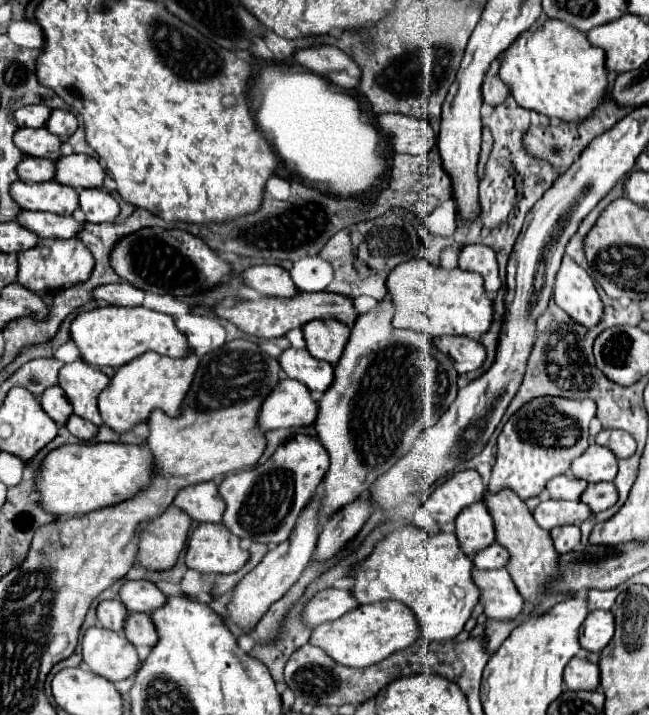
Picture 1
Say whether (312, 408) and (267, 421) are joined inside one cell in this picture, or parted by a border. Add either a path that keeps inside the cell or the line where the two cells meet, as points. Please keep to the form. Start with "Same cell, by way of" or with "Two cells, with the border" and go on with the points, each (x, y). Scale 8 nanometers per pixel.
Same cell, by way of (276, 410)

